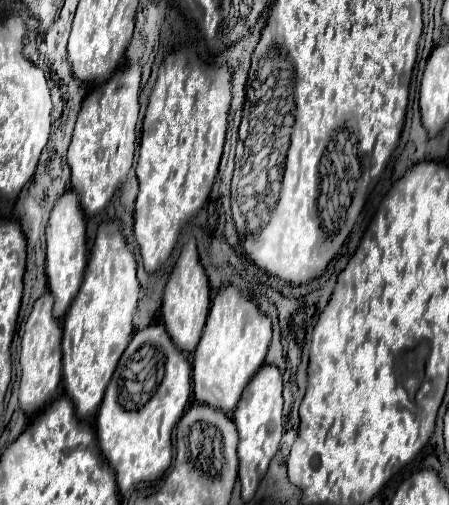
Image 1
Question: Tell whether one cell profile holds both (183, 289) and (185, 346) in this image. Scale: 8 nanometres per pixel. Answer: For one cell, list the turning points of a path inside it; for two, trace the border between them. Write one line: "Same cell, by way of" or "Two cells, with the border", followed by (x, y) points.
Same cell, by way of (184, 339)

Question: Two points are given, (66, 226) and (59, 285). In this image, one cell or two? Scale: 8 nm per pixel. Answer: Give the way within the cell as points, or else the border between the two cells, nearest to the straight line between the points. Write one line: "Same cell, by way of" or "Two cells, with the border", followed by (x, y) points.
Same cell, by way of (54, 273)

